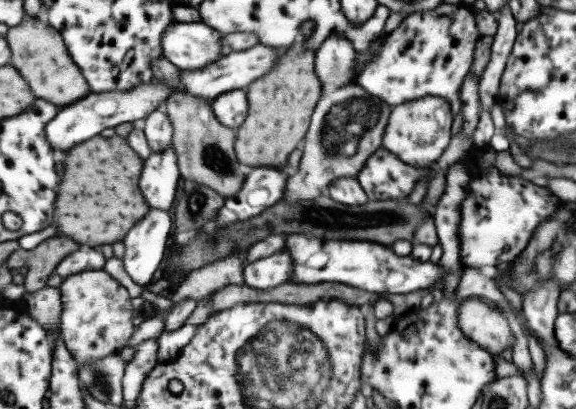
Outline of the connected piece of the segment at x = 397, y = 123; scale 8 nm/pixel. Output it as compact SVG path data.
M432 95L392 106L383 130L381 146L408 166L432 166L450 140L449 128L453 114L454 110L450 110L443 98Z

